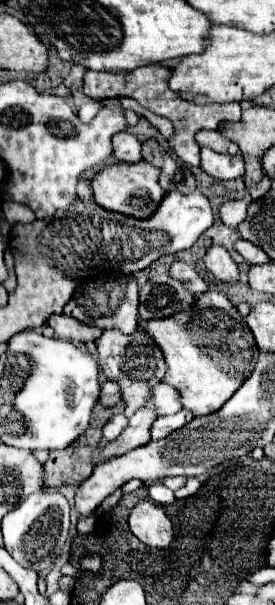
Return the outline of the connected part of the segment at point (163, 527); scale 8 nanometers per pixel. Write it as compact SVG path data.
M141 501L133 507L129 515L129 527L131 533L149 547L167 549L171 545L173 539L171 519L159 505L151 501Z

